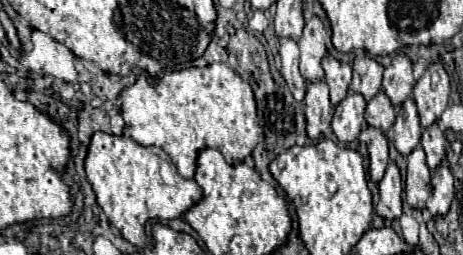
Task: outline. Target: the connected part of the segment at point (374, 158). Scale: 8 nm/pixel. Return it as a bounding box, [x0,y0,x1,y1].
[359,127,389,183]

